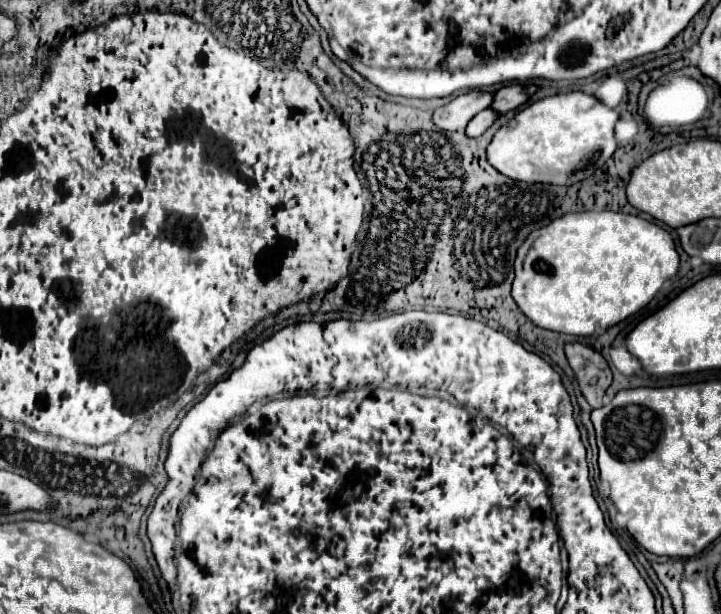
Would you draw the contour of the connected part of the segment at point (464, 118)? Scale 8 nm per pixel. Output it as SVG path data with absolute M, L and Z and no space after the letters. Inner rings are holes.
M471 91L455 97L451 103L439 107L433 111L431 121L441 131L463 131L471 117L475 117L479 111L487 109L493 95L483 91Z

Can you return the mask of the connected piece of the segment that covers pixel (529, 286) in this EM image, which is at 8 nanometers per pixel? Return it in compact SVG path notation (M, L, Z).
M579 211L561 215L539 231L533 231L519 247L513 267L515 279L511 295L517 307L537 327L585 337L597 329L609 329L643 309L657 295L663 281L677 273L679 255L673 237L647 219L613 211Z

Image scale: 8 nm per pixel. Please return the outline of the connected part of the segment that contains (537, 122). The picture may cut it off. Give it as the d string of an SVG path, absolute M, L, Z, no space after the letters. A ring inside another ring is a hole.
M573 91L531 103L509 119L487 147L487 161L501 175L525 183L573 185L589 179L615 153L613 127L619 115L595 97Z

